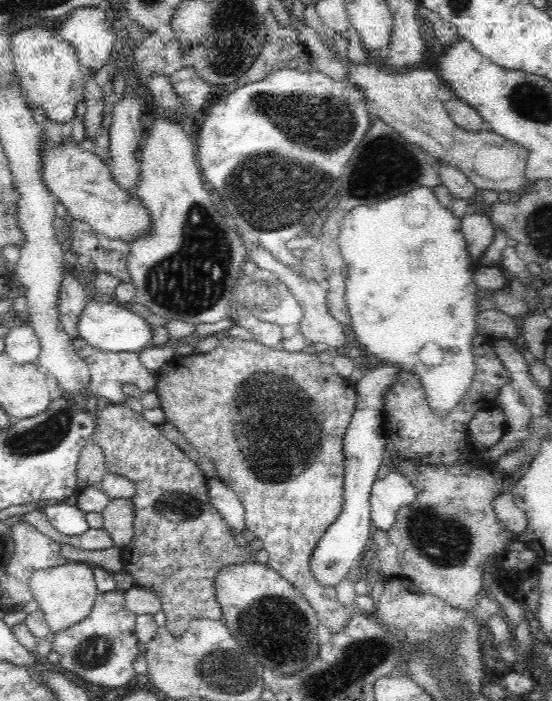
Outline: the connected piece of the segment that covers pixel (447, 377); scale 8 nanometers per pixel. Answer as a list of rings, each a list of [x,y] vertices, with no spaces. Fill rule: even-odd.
[[[418,186],[412,192],[404,192],[374,206],[352,208],[352,212],[342,219],[338,246],[348,267],[344,301],[348,305],[358,347],[376,356],[380,362],[398,365],[403,372],[412,372],[422,381],[428,405],[434,413],[443,415],[452,410],[467,393],[476,372],[472,339],[476,334],[474,318],[478,300],[474,296],[474,266],[466,252],[461,219],[440,204],[432,189]],[[430,342],[444,354],[442,362],[434,366],[422,363],[418,357],[420,350]]]

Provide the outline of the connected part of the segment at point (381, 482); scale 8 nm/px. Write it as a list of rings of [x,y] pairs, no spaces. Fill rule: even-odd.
[[[393,467],[388,475],[376,479],[369,498],[374,528],[387,532],[396,522],[396,510],[416,500],[414,485]]]

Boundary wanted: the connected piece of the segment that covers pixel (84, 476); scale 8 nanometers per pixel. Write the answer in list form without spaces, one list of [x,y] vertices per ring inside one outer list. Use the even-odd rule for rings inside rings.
[[[88,442],[80,451],[77,462],[77,488],[97,486],[107,473],[105,456],[102,449],[94,442]]]

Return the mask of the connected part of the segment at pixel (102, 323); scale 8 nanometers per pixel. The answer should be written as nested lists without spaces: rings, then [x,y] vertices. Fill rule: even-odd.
[[[91,297],[78,318],[78,336],[90,346],[104,352],[140,352],[148,347],[153,328],[134,314],[127,306],[122,306],[111,298]]]

